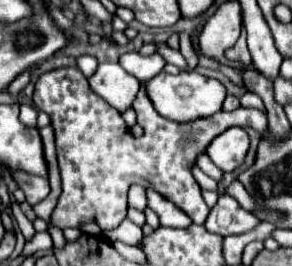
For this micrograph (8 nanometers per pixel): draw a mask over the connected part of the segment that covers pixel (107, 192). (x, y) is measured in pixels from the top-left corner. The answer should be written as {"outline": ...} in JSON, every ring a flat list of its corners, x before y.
{"outline":[[77,67,47,71,37,79,35,93,33,83,25,87,24,93,29,98,33,96,35,107,43,109,51,117,55,131,61,171,61,195,51,215,51,223,59,229,81,227,91,221,97,221,103,231,119,227,119,223,127,217,127,191,133,183,161,193,165,199,183,209,193,219,193,223,203,225,210,208,191,173,197,157,207,151,207,145,219,133,227,131,233,125,249,125,259,133,267,127,265,113,247,107,239,107,235,111,219,111,213,117,201,117,189,123,175,123,155,111,141,83,135,99,135,113,137,123,145,133,137,139,131,135,121,113,89,89,85,75]]}

